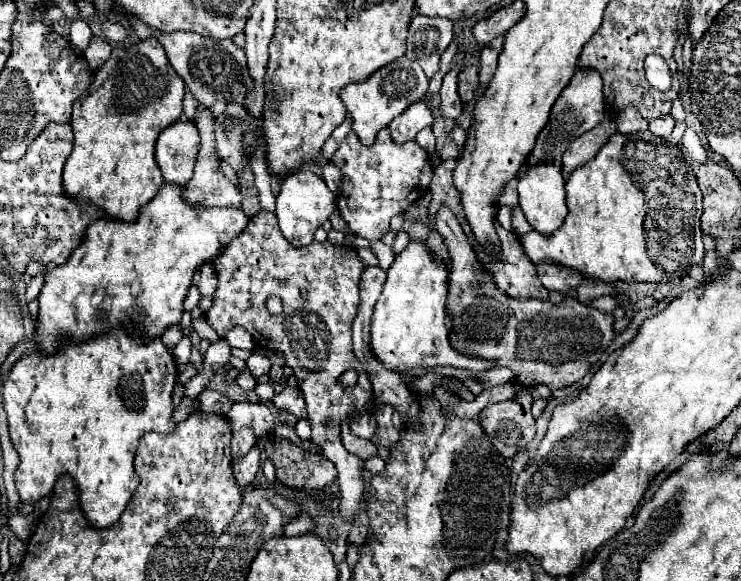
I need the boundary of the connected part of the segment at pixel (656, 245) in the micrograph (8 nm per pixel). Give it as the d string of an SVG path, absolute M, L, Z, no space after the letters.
M614 133L598 155L580 165L566 181L568 217L566 223L550 237L528 233L520 239L524 253L538 263L540 257L554 259L576 269L594 283L670 283L682 279L692 265L702 263L704 247L684 247L684 239L676 239L676 231L668 235L668 227L660 223L660 211L644 215L644 199L648 199L648 183L656 177L656 161L670 161L680 153L670 141L654 133L620 135Z

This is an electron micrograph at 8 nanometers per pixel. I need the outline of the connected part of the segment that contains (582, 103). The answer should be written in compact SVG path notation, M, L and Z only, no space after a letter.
M578 69L570 83L564 87L560 97L556 99L552 111L550 111L550 121L538 135L538 141L528 157L528 165L536 165L538 161L560 161L564 149L582 133L588 129L596 127L600 121L608 117L608 109L604 103L604 93L602 93L602 79L598 71L592 69Z

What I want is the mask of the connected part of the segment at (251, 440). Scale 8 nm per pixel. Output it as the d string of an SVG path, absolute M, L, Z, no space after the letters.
M238 429L232 433L232 455L234 457L242 457L246 455L256 443L256 435L252 429Z

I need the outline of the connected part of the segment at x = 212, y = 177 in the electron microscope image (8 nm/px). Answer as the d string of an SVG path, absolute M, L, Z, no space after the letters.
M198 105L196 109L196 117L194 117L194 125L200 133L200 153L196 159L196 169L194 169L194 177L184 185L184 197L188 199L190 205L200 205L200 207L240 207L242 195L240 189L230 183L222 173L220 173L220 161L216 155L216 139L214 139L214 115L208 107Z

